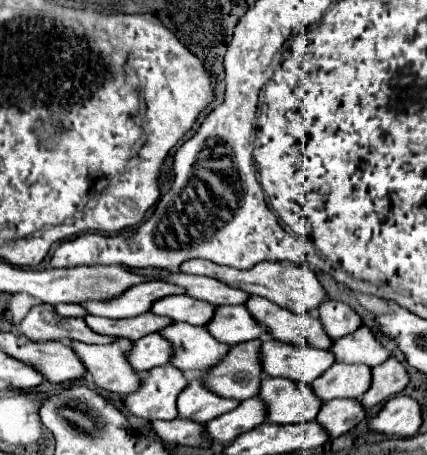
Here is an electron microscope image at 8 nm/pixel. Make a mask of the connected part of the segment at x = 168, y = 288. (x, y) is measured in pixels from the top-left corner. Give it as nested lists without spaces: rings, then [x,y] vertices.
[[[144,282],[136,284],[136,288],[128,288],[122,296],[106,302],[84,302],[82,306],[94,314],[104,318],[132,318],[144,314],[152,308],[152,304],[160,298],[184,294],[184,288],[176,288],[176,284],[168,282]]]

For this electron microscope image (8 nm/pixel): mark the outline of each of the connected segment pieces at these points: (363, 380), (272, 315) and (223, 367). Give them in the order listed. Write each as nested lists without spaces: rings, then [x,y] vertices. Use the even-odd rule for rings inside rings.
[[[336,362],[328,368],[314,384],[316,396],[320,400],[334,400],[334,398],[360,398],[368,392],[372,384],[372,368],[366,364],[340,364]]]
[[[250,296],[246,302],[252,316],[268,328],[270,336],[288,342],[288,344],[302,344],[308,342],[316,348],[332,348],[332,338],[324,334],[324,326],[320,324],[320,318],[310,314],[294,314],[290,310],[284,310],[262,296]]]
[[[250,340],[230,348],[226,358],[206,374],[206,386],[224,398],[248,400],[260,390],[260,340]]]

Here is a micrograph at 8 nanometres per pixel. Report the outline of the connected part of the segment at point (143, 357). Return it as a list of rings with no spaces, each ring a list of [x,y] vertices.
[[[148,334],[134,342],[134,348],[128,356],[132,368],[136,372],[148,372],[156,366],[168,364],[172,358],[172,344],[164,340],[160,334]]]

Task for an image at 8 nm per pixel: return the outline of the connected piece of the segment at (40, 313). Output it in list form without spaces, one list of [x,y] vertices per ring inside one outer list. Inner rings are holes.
[[[52,304],[34,306],[20,324],[14,324],[32,342],[86,342],[86,344],[112,344],[114,336],[102,336],[92,332],[82,318],[60,318]]]

